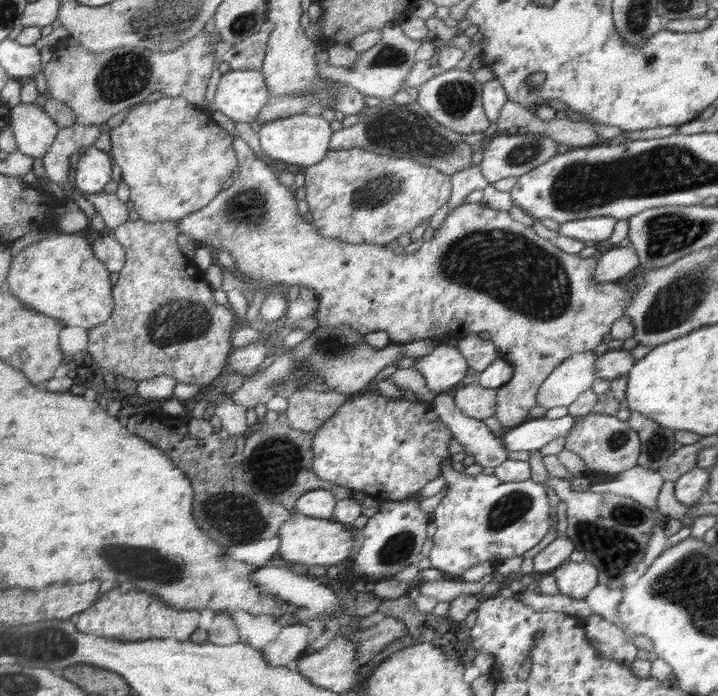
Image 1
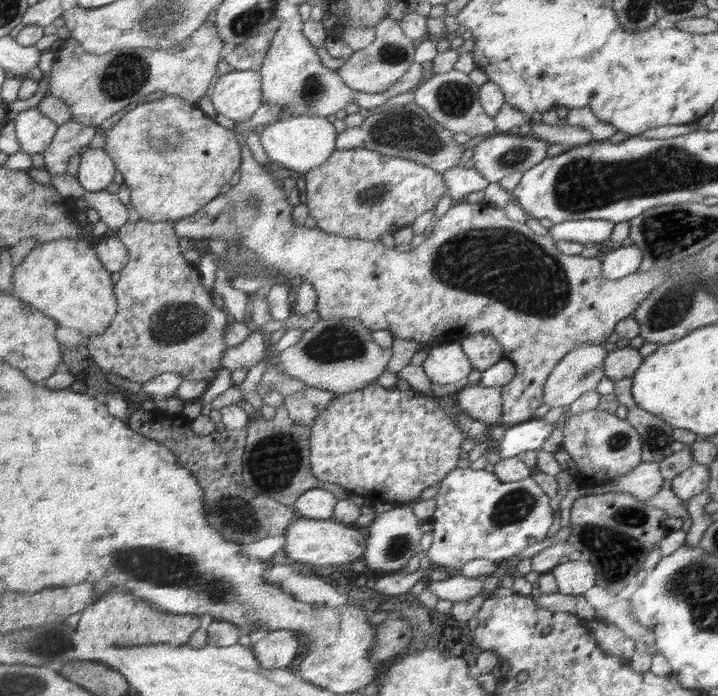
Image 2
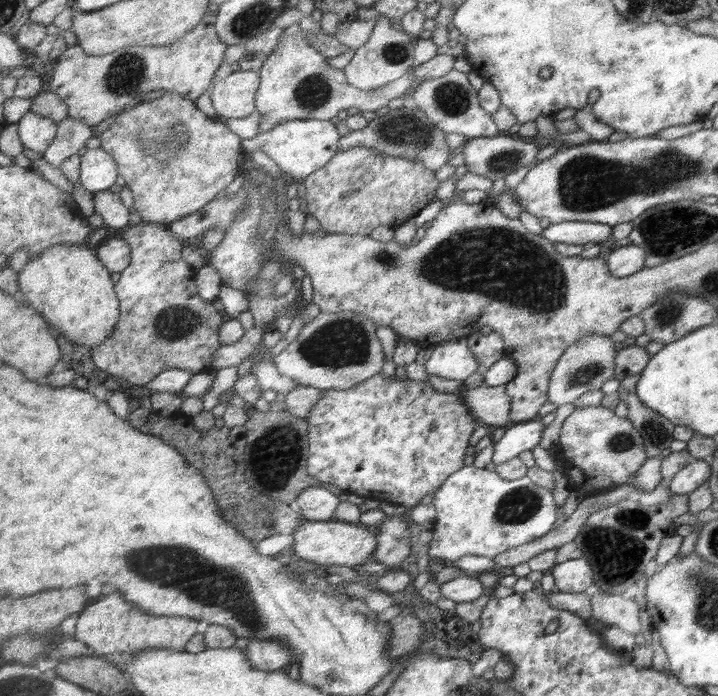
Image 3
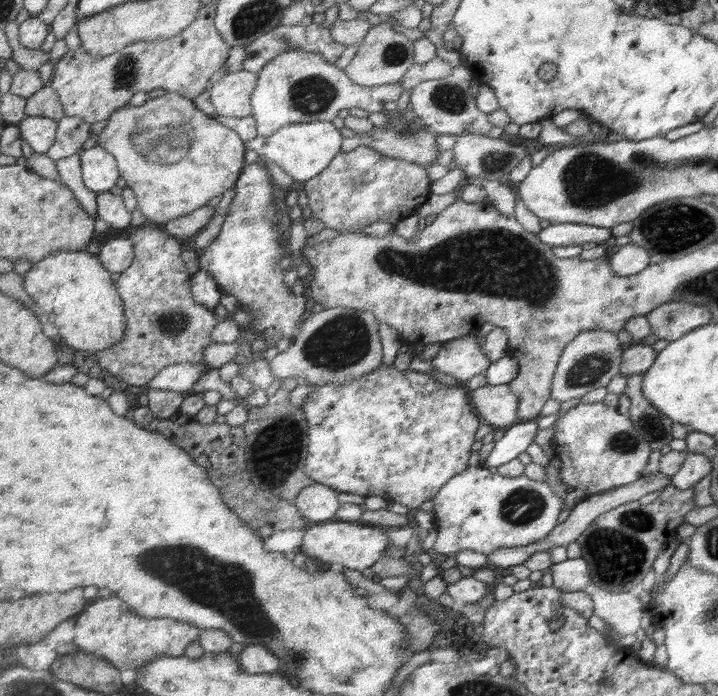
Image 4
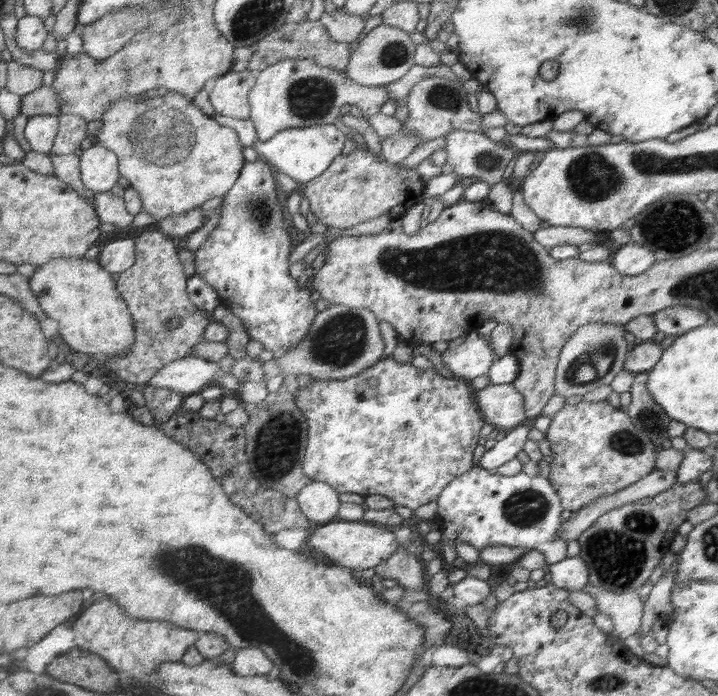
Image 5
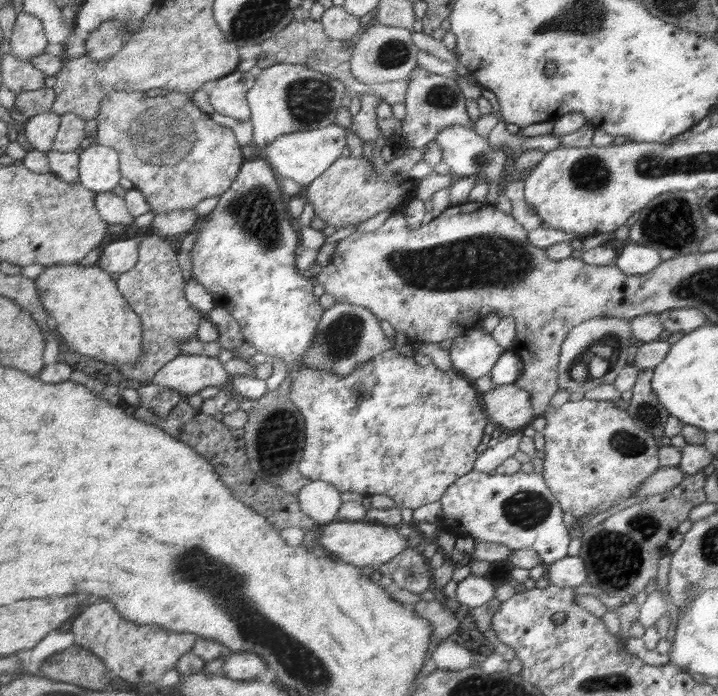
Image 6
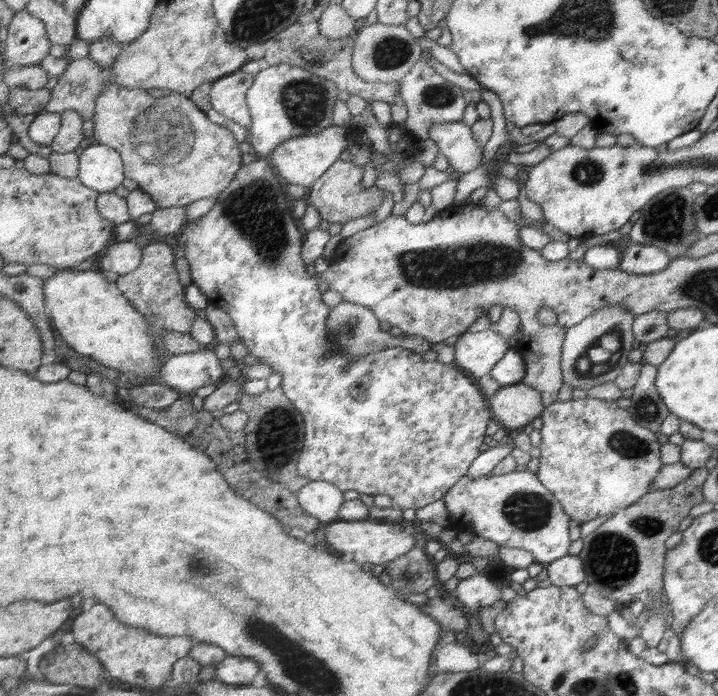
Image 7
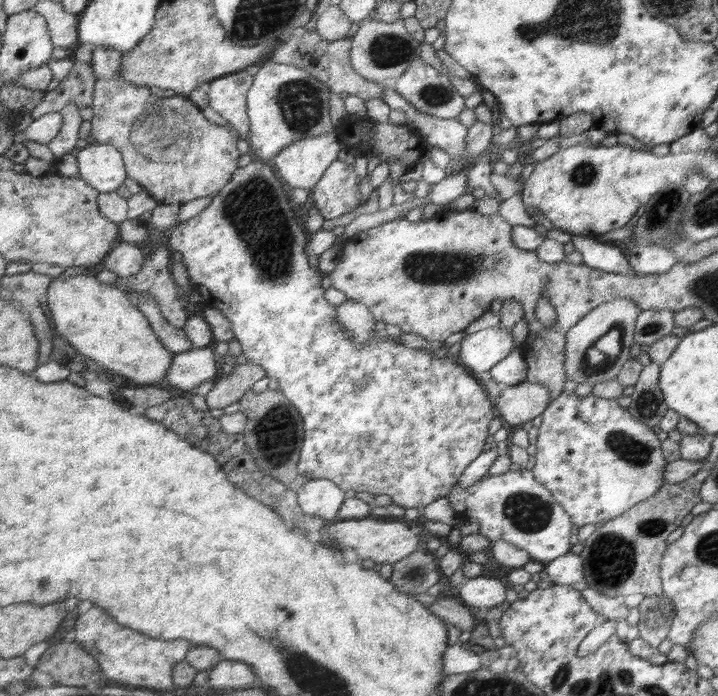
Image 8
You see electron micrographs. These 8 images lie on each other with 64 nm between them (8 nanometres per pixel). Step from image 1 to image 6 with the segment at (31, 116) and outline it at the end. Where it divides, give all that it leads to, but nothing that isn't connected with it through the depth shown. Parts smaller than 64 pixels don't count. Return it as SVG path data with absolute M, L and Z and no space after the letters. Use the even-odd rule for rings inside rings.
M53 110L31 117L26 125L26 136L37 150L50 153L63 124L63 115Z

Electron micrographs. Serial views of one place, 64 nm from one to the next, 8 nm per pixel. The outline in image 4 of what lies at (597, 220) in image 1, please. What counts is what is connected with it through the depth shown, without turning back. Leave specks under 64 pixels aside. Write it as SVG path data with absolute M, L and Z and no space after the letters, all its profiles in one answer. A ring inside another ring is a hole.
M562 222L551 224L543 228L538 237L548 246L583 245L586 242L603 244L611 237L610 228L592 226L592 224L576 224L574 222Z

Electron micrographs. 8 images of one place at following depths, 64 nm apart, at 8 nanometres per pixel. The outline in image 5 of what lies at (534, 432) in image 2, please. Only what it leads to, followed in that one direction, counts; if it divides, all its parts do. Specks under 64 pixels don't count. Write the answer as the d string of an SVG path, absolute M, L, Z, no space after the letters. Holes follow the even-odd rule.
M528 421L514 429L507 430L507 434L502 436L500 441L485 451L482 457L478 459L477 466L490 471L511 461L518 452L526 448L530 428L533 428L532 425L533 422Z

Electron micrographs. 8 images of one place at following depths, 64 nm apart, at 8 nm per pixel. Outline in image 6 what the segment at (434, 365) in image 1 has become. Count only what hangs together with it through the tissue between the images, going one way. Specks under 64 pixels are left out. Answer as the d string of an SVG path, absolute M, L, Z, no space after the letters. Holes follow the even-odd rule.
M472 329L455 338L451 344L450 360L454 370L476 380L489 375L503 354L503 348L491 333Z

